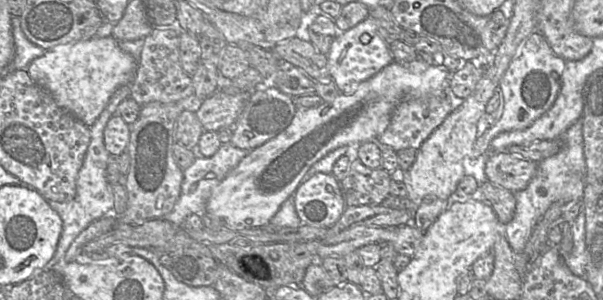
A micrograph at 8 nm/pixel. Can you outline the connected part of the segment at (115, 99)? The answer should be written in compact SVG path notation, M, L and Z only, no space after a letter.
M131 82L120 86L112 95L109 102L96 119L96 121L90 126L90 142L82 163L82 166L78 172L76 181L76 194L75 197L67 202L49 202L51 207L59 214L62 220L62 230L60 238L57 244L56 252L51 259L50 263L43 269L52 269L53 266L60 260L64 260L65 253L76 239L76 237L92 222L113 213L113 193L111 185L106 179L106 167L112 156L105 148L104 145L104 129L108 120L117 113L118 105L126 98L130 96Z

